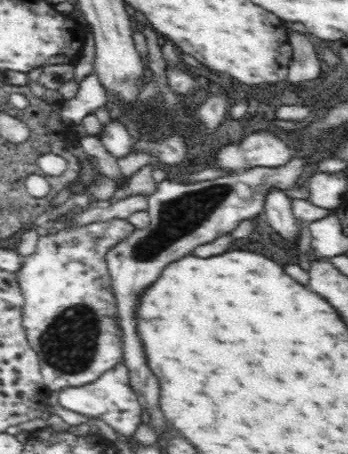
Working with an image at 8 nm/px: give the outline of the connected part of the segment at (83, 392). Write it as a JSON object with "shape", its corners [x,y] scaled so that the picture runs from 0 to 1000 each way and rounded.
{"shape":[[[353,782],[342,800],[305,817],[282,839],[241,848],[241,852],[195,852],[195,857],[172,861],[167,874],[167,892],[178,901],[201,901],[201,905],[236,910],[256,921],[287,923],[359,965],[385,963],[385,954],[408,936],[414,901],[374,846],[374,819],[368,819],[368,802]]]}

